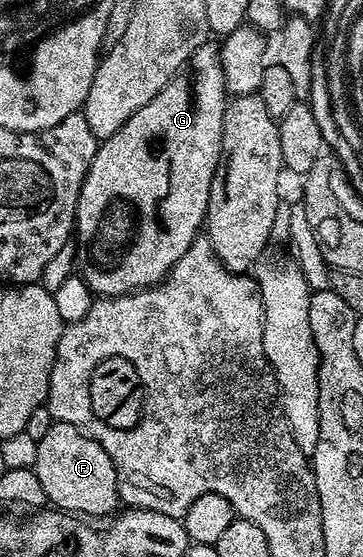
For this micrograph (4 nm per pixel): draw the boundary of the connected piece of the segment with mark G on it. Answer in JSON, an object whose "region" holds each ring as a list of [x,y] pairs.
{"region":[[[212,41],[202,43],[196,53],[192,55],[182,71],[174,76],[144,109],[136,109],[132,117],[128,117],[126,124],[112,137],[101,140],[98,145],[98,152],[84,177],[84,185],[80,189],[78,204],[74,210],[74,230],[76,243],[78,239],[78,267],[77,274],[98,297],[113,297],[116,295],[127,295],[130,291],[141,291],[143,287],[152,287],[155,283],[161,283],[166,278],[167,273],[188,253],[188,249],[199,238],[206,221],[206,211],[209,203],[209,189],[212,187],[213,175],[216,173],[218,158],[221,155],[221,127],[224,121],[224,113],[228,102],[228,92],[226,89],[226,78],[223,73],[221,50],[219,46]]]}

